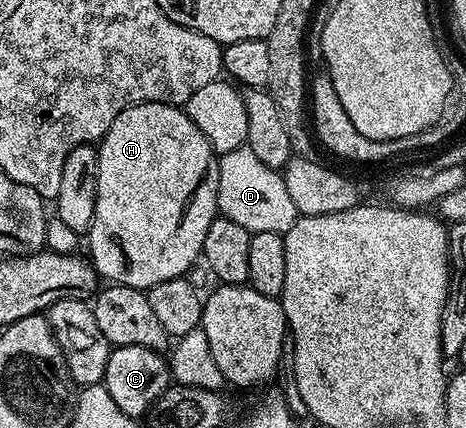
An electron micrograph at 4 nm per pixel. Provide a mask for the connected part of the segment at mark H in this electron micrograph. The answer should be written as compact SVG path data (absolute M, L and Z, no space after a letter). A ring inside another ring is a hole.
M139 103L133 107L122 109L118 117L114 117L114 125L104 134L104 138L99 140L96 152L96 162L94 166L96 195L93 201L92 223L86 232L86 252L97 276L101 280L118 287L133 287L142 292L147 292L148 288L154 285L162 285L162 281L179 279L187 276L188 270L192 267L195 259L201 258L204 242L206 241L206 229L218 218L218 165L220 164L218 153L206 141L206 136L202 134L202 129L190 121L187 110L183 106L171 103Z

